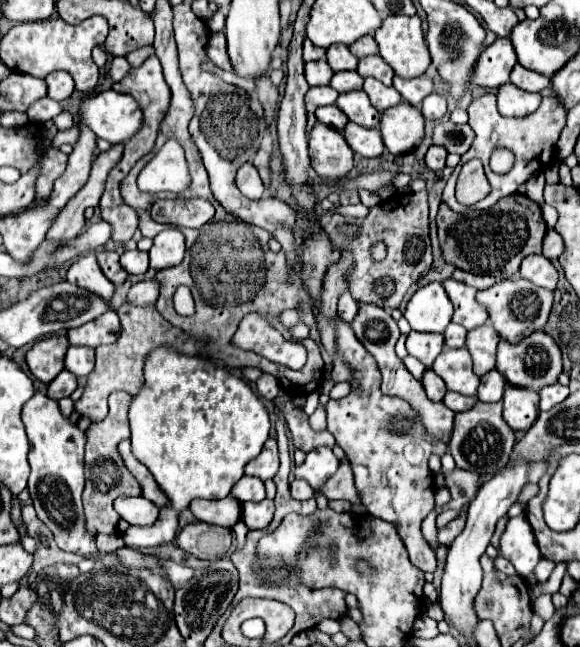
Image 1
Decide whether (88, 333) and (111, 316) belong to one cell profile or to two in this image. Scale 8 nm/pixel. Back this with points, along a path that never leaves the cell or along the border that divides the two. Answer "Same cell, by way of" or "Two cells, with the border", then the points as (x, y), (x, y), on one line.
Same cell, by way of (102, 330)

